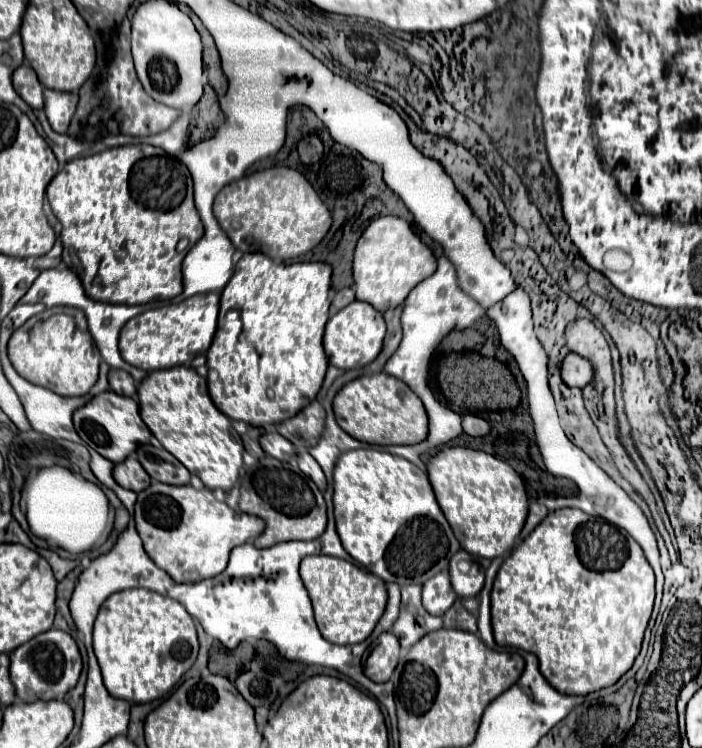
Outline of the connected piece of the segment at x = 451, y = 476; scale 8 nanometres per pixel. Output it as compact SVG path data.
M443 448L427 464L437 502L461 548L473 556L505 556L523 530L529 500L521 476L503 460L471 448Z

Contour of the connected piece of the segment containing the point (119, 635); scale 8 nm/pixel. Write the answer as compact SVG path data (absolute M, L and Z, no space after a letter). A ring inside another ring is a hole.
M133 588L115 592L103 602L93 628L93 650L109 694L139 704L171 692L197 660L199 640L193 618L177 600L153 590Z

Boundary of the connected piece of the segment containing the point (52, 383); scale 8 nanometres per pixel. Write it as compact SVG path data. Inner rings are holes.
M47 308L17 328L9 340L13 368L33 384L41 384L61 396L85 396L99 378L101 356L93 346L87 318L79 308Z

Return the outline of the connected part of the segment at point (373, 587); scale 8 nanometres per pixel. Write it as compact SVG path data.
M307 556L301 562L301 578L311 596L319 632L333 644L363 642L385 612L387 584L371 572L361 570L353 562L333 556Z

